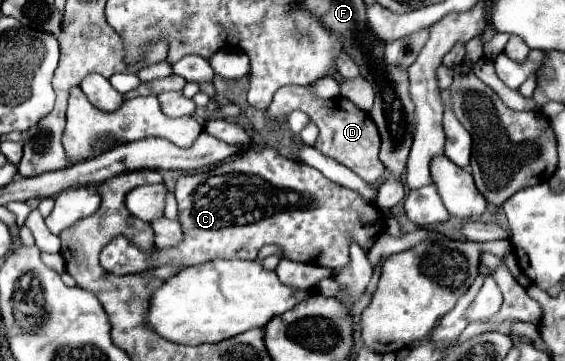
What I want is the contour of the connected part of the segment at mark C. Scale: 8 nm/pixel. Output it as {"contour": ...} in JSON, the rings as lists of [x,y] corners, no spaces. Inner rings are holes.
{"contour":[[[210,120],[204,128],[218,140],[242,146],[242,156],[214,170],[178,178],[178,222],[184,232],[178,246],[142,250],[120,234],[106,244],[100,254],[100,264],[106,272],[126,276],[166,264],[202,264],[212,258],[256,260],[264,244],[282,246],[286,258],[296,262],[338,268],[348,262],[352,242],[368,250],[382,234],[380,210],[366,204],[358,192],[328,180],[322,172],[304,162],[292,162],[280,156],[268,146],[254,146],[244,128],[234,120]]]}

